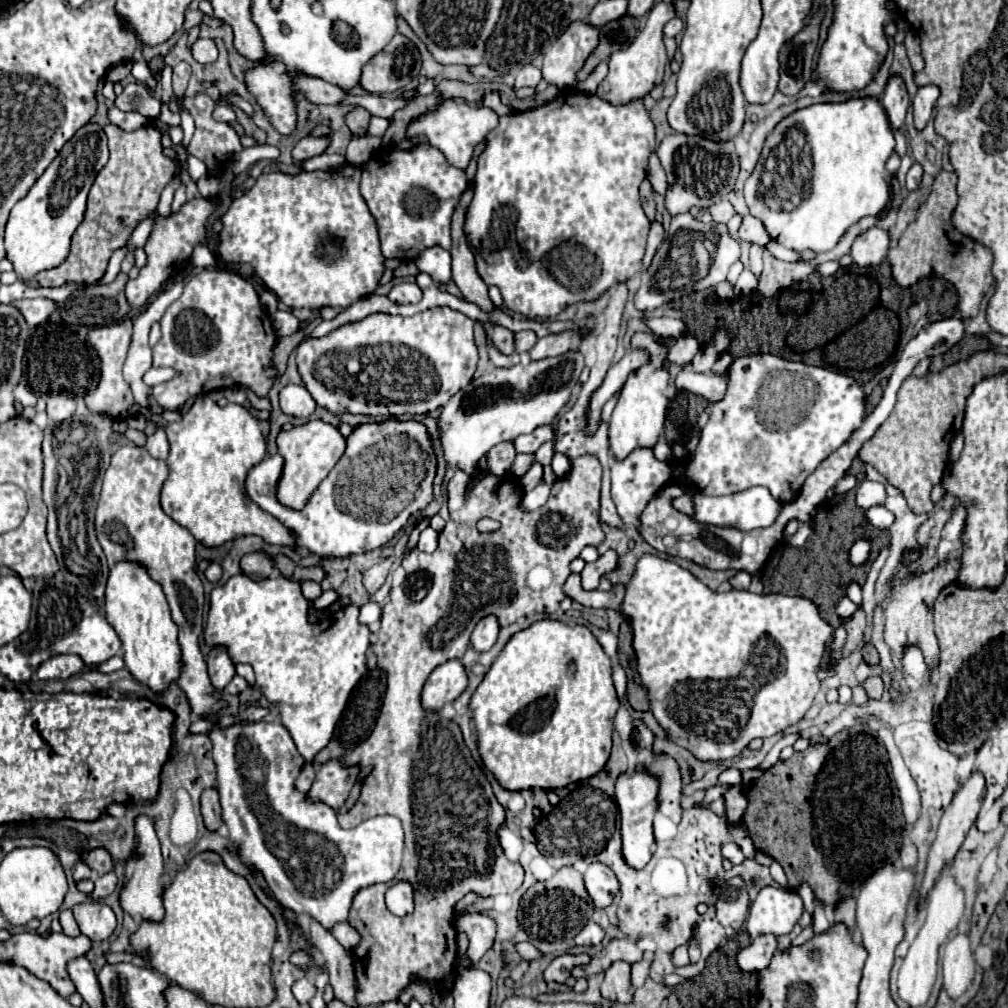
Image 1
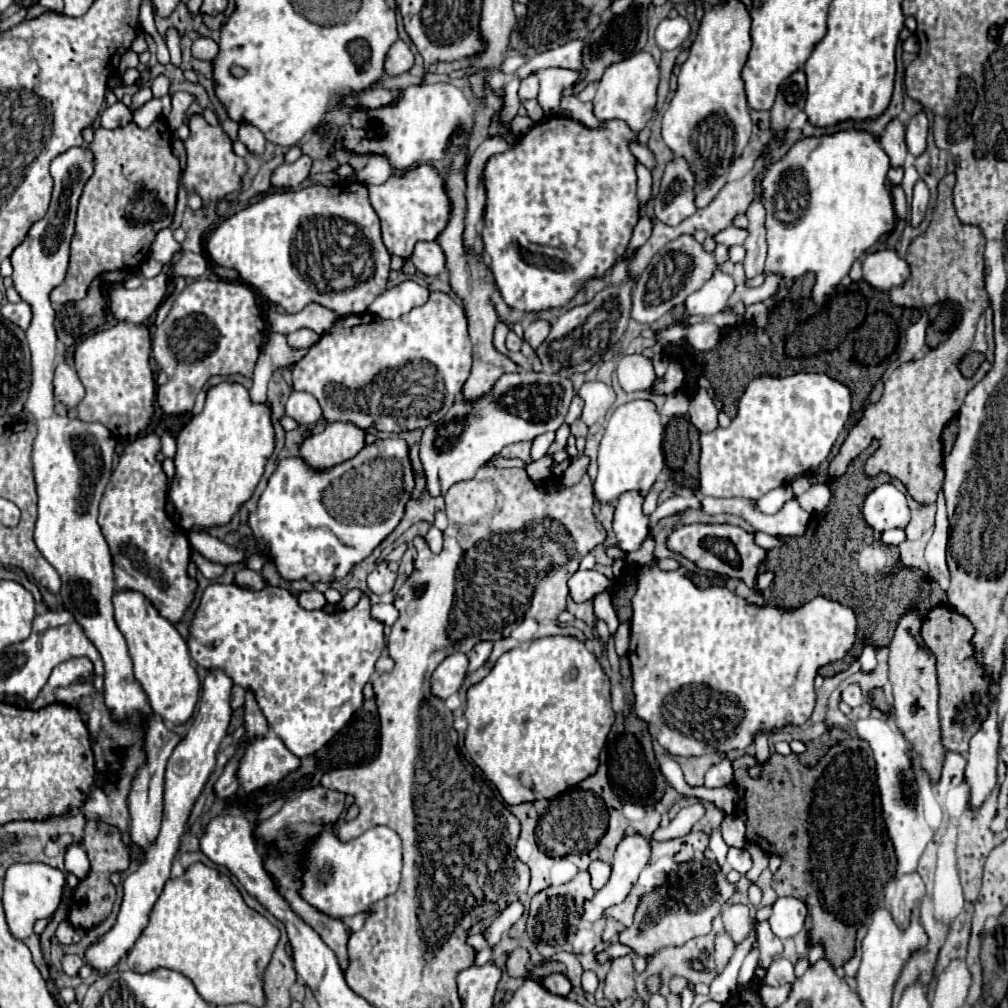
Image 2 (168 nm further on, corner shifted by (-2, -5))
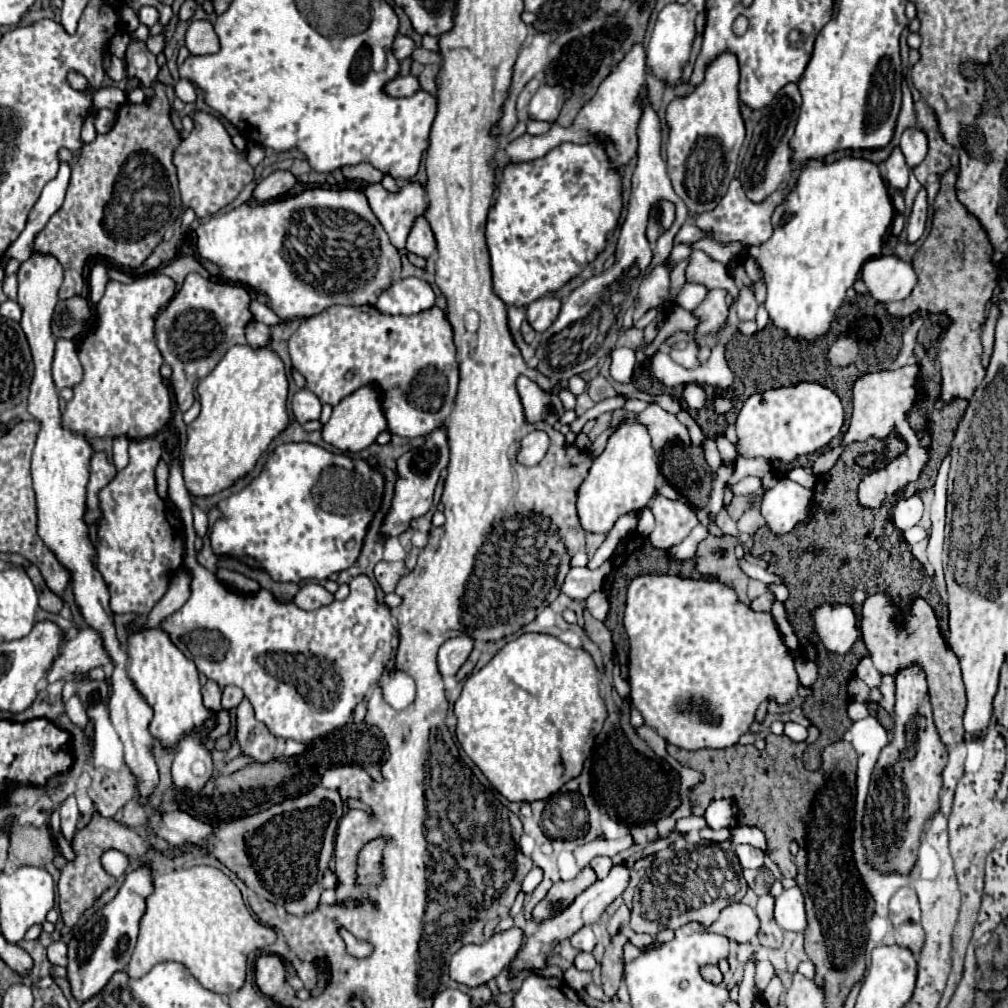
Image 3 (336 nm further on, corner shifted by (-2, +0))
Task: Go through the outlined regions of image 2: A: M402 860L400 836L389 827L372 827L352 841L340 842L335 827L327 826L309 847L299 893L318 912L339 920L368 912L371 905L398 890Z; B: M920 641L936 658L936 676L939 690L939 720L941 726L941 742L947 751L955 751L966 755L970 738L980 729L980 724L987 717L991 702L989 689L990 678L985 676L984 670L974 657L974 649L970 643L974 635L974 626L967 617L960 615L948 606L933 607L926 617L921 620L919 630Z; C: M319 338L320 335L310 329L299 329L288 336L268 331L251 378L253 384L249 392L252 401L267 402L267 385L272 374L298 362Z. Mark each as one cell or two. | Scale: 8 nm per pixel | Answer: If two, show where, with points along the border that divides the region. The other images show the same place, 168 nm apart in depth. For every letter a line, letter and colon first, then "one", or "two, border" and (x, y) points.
A: one
B: one
C: two, border (286, 336), (286, 342), (293, 348), (307, 349)

